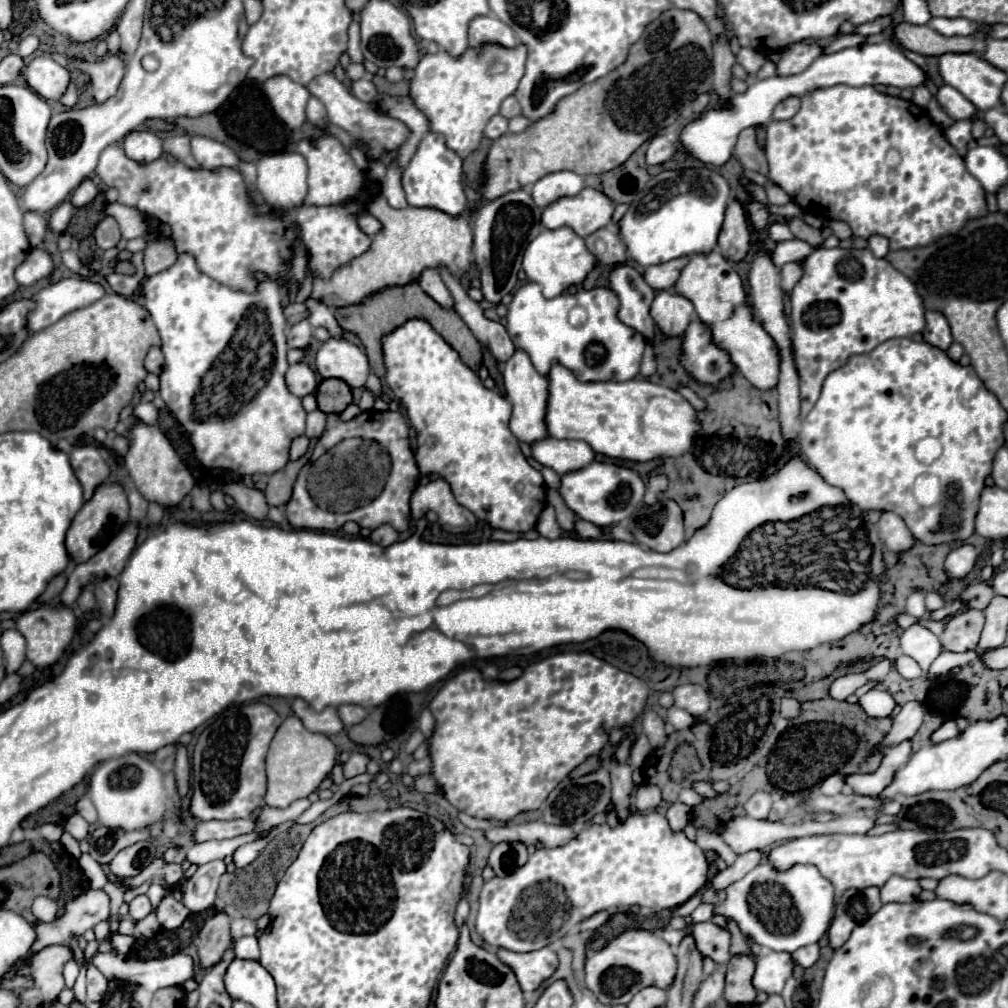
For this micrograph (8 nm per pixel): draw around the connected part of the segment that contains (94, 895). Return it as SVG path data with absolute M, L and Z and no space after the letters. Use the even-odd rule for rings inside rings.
M89 890L71 900L61 918L49 924L39 922L35 926L37 942L31 952L37 952L51 944L65 944L71 936L81 936L101 920L109 918L109 896L103 890Z

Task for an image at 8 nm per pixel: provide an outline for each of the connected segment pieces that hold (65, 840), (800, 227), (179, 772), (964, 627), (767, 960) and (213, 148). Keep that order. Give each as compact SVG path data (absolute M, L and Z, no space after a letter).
M63 832L63 836L61 836L61 846L67 854L73 856L73 858L79 858L81 856L81 850L79 850L79 842L71 836L71 834L67 834L67 832Z
M793 218L793 220L789 222L789 228L791 228L791 232L793 232L795 238L799 238L799 240L811 244L813 248L819 248L819 246L823 246L823 242L825 242L821 230L817 230L817 228L805 224L805 222L799 220L799 218Z
M183 734L177 742L175 742L175 770L173 770L173 778L175 778L175 786L177 792L181 796L185 796L189 792L189 774L191 774L191 764L189 764L189 756L187 756L187 744L191 742L191 734Z
M967 610L957 614L947 622L947 628L941 636L943 648L949 652L975 650L983 624L985 624L985 616L981 610Z
M769 952L767 956L757 958L757 970L753 986L757 992L781 994L785 980L793 974L793 960L787 952Z
M193 136L191 138L191 152L193 152L195 160L199 162L199 166L205 170L213 170L213 168L221 168L221 166L239 168L237 154L231 148L227 148L225 144L215 142L211 138Z

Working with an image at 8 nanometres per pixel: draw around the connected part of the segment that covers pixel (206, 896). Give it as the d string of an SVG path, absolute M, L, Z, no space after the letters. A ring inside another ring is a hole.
M213 860L197 868L197 872L183 884L183 904L189 912L203 912L213 906L221 874L225 872L223 860Z

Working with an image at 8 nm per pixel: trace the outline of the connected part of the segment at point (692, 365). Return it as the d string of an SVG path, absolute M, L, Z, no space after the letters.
M697 318L689 324L683 336L683 356L681 364L695 380L705 384L717 384L729 378L733 372L729 356L711 342L711 332Z

